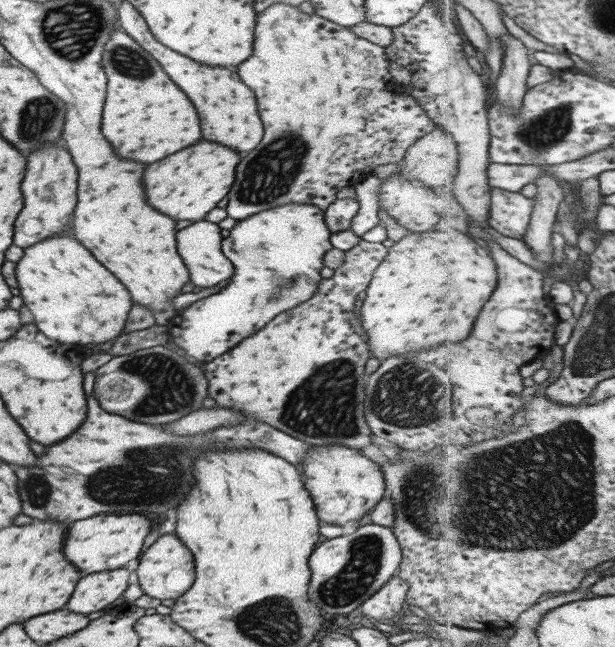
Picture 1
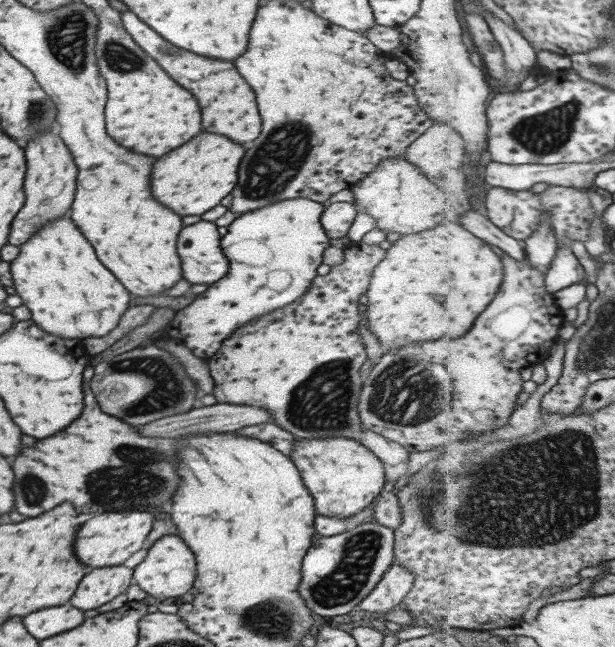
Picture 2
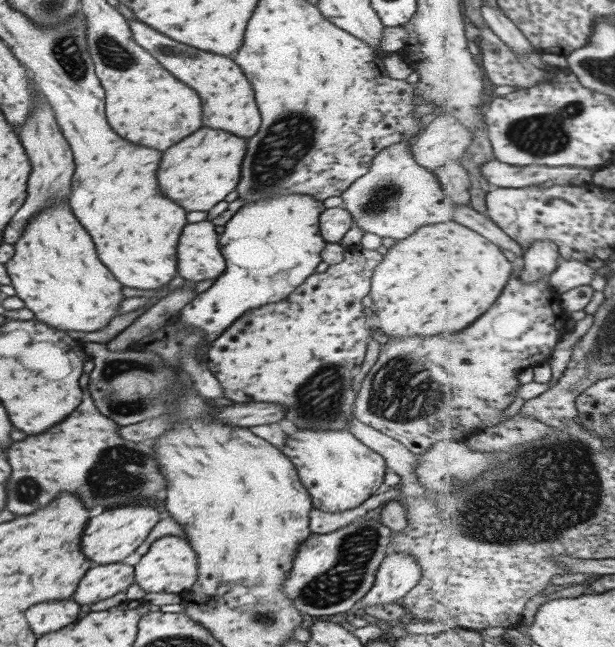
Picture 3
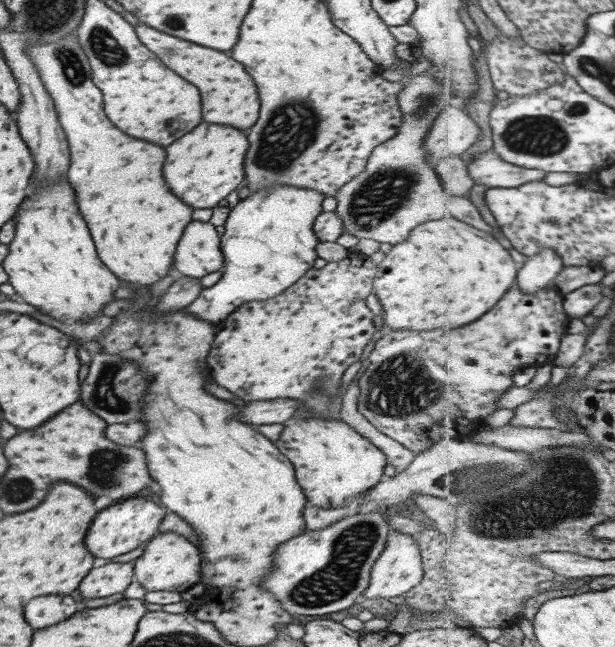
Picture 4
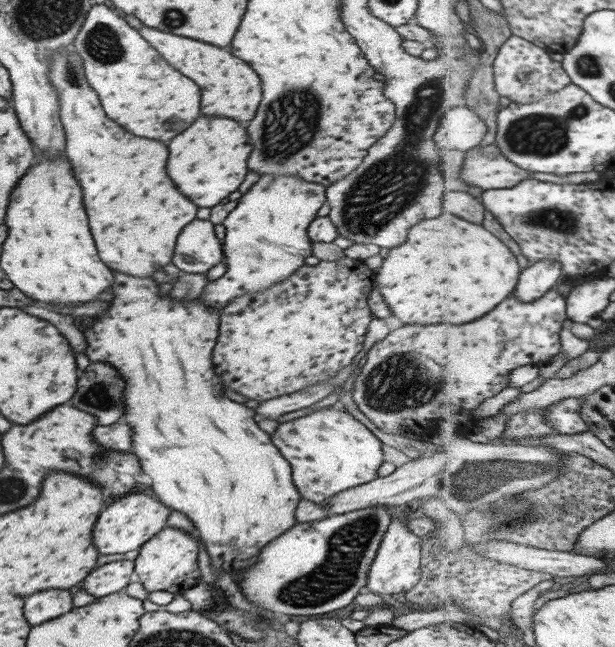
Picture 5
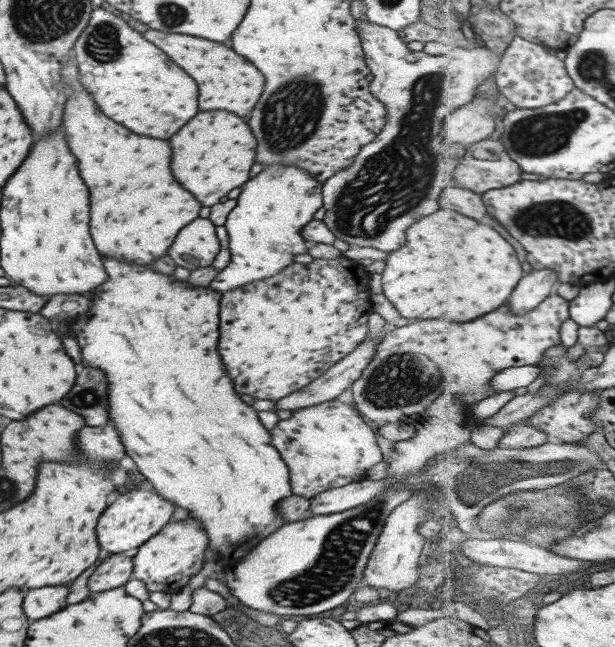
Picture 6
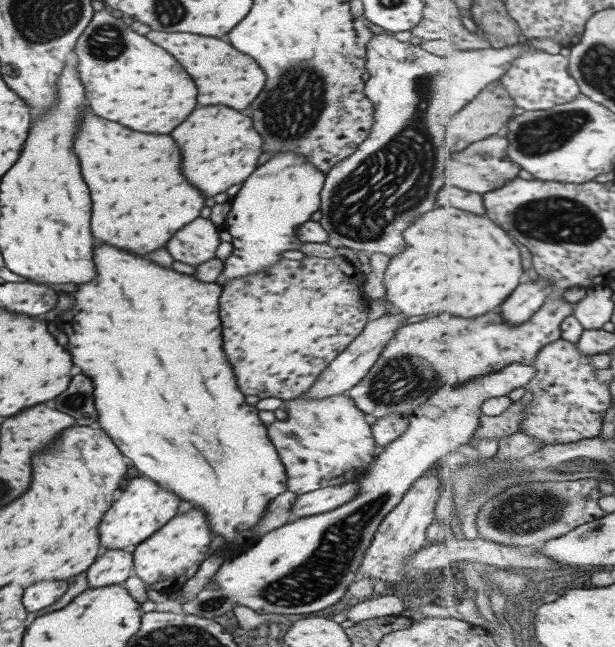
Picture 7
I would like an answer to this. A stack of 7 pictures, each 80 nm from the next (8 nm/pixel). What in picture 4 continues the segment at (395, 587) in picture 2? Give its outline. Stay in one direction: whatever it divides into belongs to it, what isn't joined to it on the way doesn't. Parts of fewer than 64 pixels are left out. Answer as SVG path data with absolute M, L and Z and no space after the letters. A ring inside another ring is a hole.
M389 530L383 550L372 564L369 573L368 585L363 590L360 599L365 598L391 598L406 594L422 577L422 563L420 562L420 550L410 535L399 531Z

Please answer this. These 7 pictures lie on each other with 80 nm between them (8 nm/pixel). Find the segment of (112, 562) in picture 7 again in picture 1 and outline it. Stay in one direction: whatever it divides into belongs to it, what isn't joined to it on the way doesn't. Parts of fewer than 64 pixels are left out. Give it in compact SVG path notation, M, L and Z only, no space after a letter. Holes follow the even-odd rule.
M123 567L83 576L65 604L67 610L82 615L105 610L127 588L127 576L129 572Z

